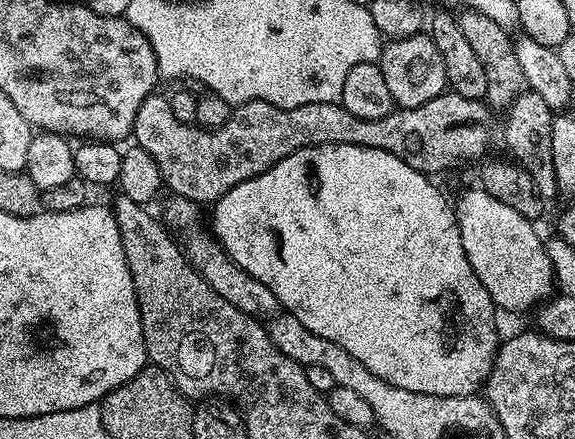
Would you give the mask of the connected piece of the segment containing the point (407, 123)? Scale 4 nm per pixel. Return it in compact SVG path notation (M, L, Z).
M450 90L425 102L425 106L396 107L395 111L385 118L372 120L357 118L357 114L349 114L349 110L345 110L342 103L321 102L296 108L278 108L264 100L254 100L248 104L238 105L220 128L210 130L201 128L196 123L186 124L178 121L171 113L168 97L159 95L149 95L145 98L145 102L141 102L141 110L137 110L133 129L134 143L143 148L145 154L151 155L153 162L157 162L163 175L164 185L168 189L171 187L170 191L174 195L184 196L200 206L214 205L216 200L220 200L225 193L233 190L233 186L269 171L274 164L281 162L281 158L289 158L289 154L302 148L312 148L322 144L344 144L385 150L401 158L401 162L413 166L413 170L428 174L443 172L454 164L465 163L466 160L482 161L491 148L492 109L483 100L461 98L461 94Z

